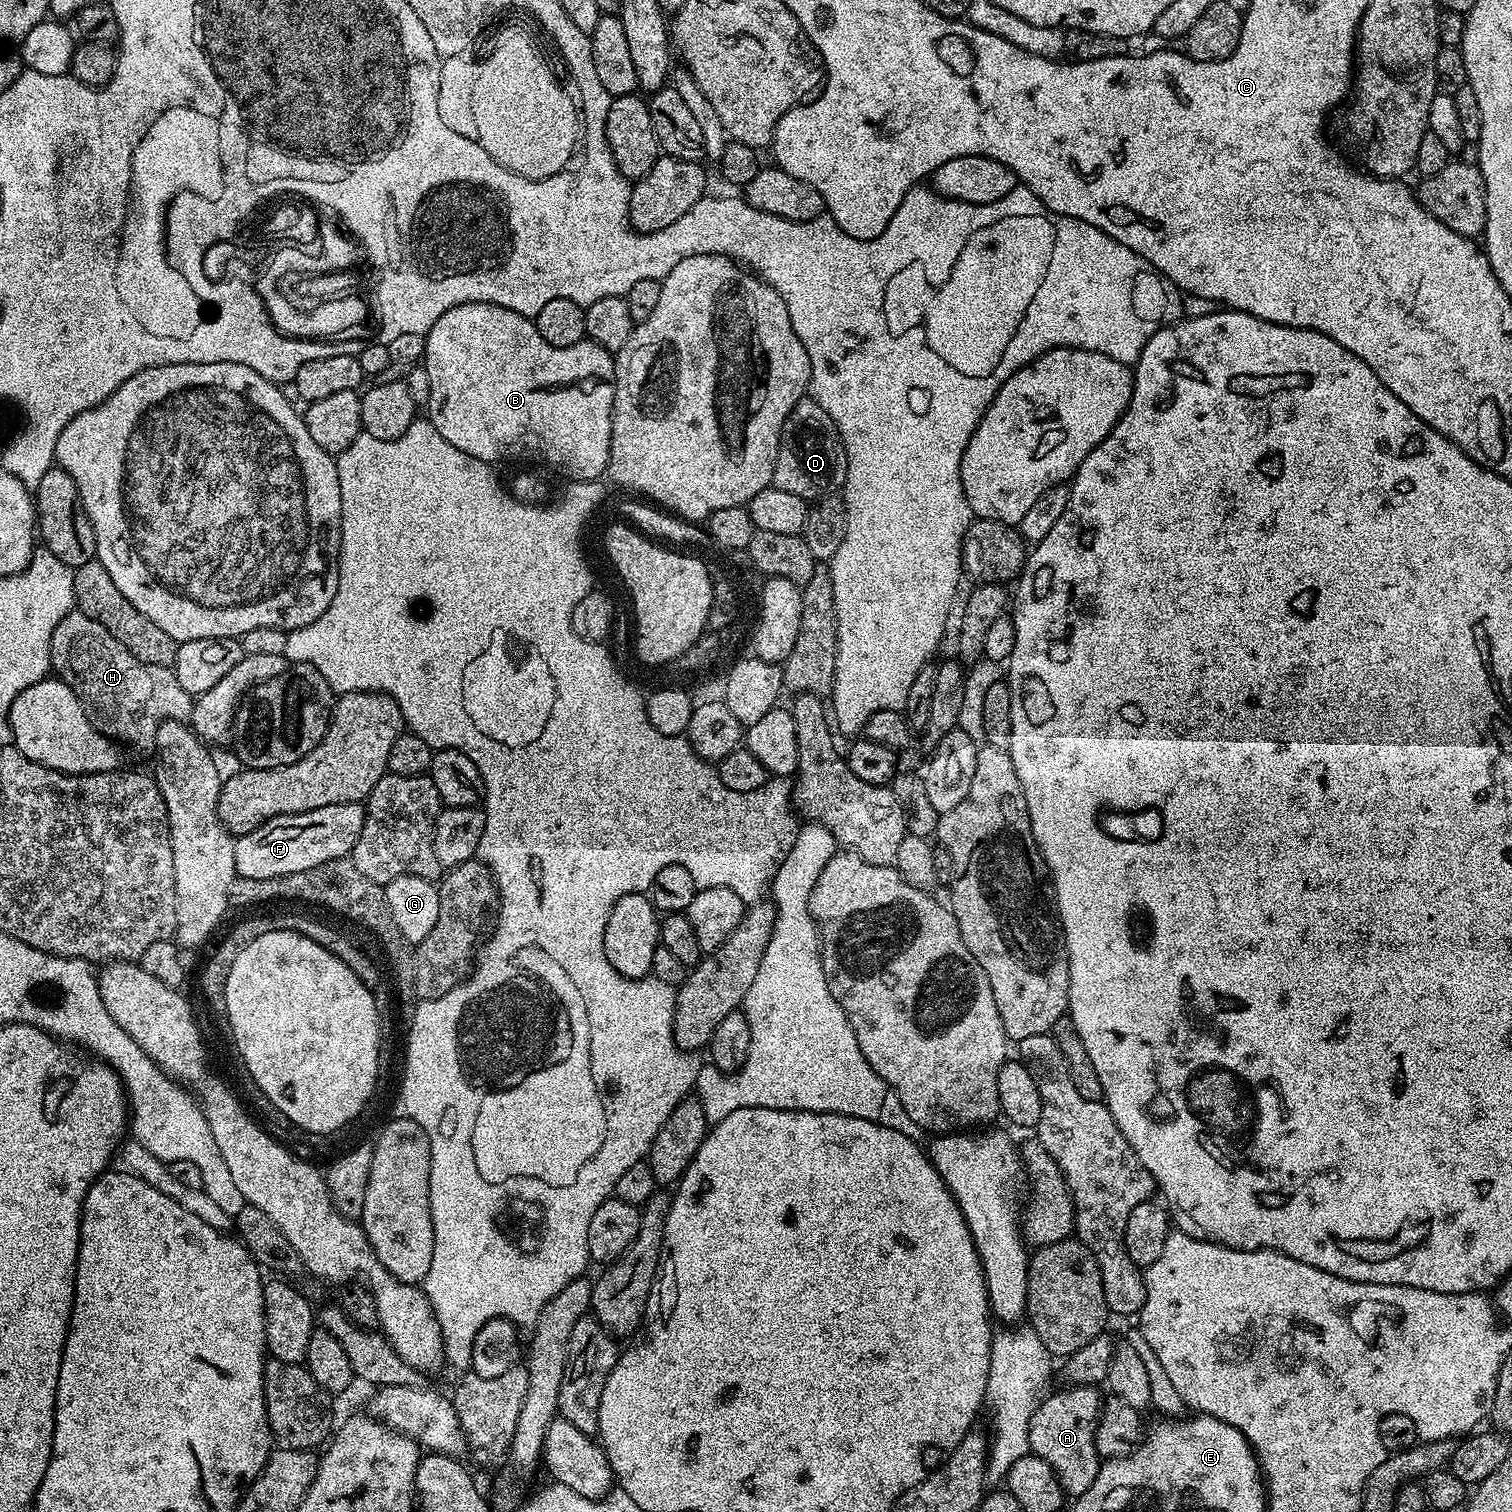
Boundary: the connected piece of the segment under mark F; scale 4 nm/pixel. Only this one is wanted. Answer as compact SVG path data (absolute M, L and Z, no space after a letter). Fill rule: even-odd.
M358 803L322 806L309 812L275 816L262 826L235 837L236 875L252 879L278 878L347 857L358 842L358 834L362 834L365 815L365 805Z

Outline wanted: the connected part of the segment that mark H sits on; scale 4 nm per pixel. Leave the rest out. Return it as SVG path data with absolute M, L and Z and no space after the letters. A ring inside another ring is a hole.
M79 610L66 614L54 630L52 668L78 694L96 729L113 742L125 740L136 748L151 749L162 722L191 717L194 697L178 686L171 667L150 666L134 658L106 626L86 618Z

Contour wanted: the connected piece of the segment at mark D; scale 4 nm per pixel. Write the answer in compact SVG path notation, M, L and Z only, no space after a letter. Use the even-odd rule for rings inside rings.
M805 398L790 410L780 435L780 449L774 466L771 487L798 494L798 498L815 502L821 496L839 493L846 482L848 455L844 440L834 426L830 414L818 406L818 402Z

